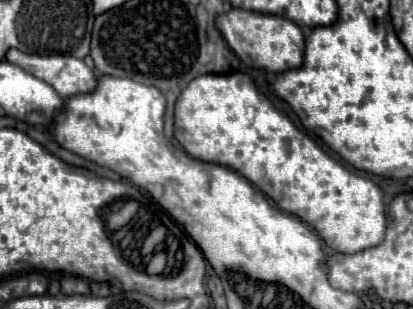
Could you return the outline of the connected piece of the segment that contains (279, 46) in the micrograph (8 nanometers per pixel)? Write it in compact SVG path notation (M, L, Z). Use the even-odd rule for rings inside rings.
M233 7L227 13L221 13L217 17L217 29L221 31L221 35L225 35L235 55L249 67L255 67L255 69L259 67L269 73L281 73L281 71L295 69L303 63L305 37L293 21L283 19L279 15L265 15L265 13ZM225 19L229 23L225 23Z

